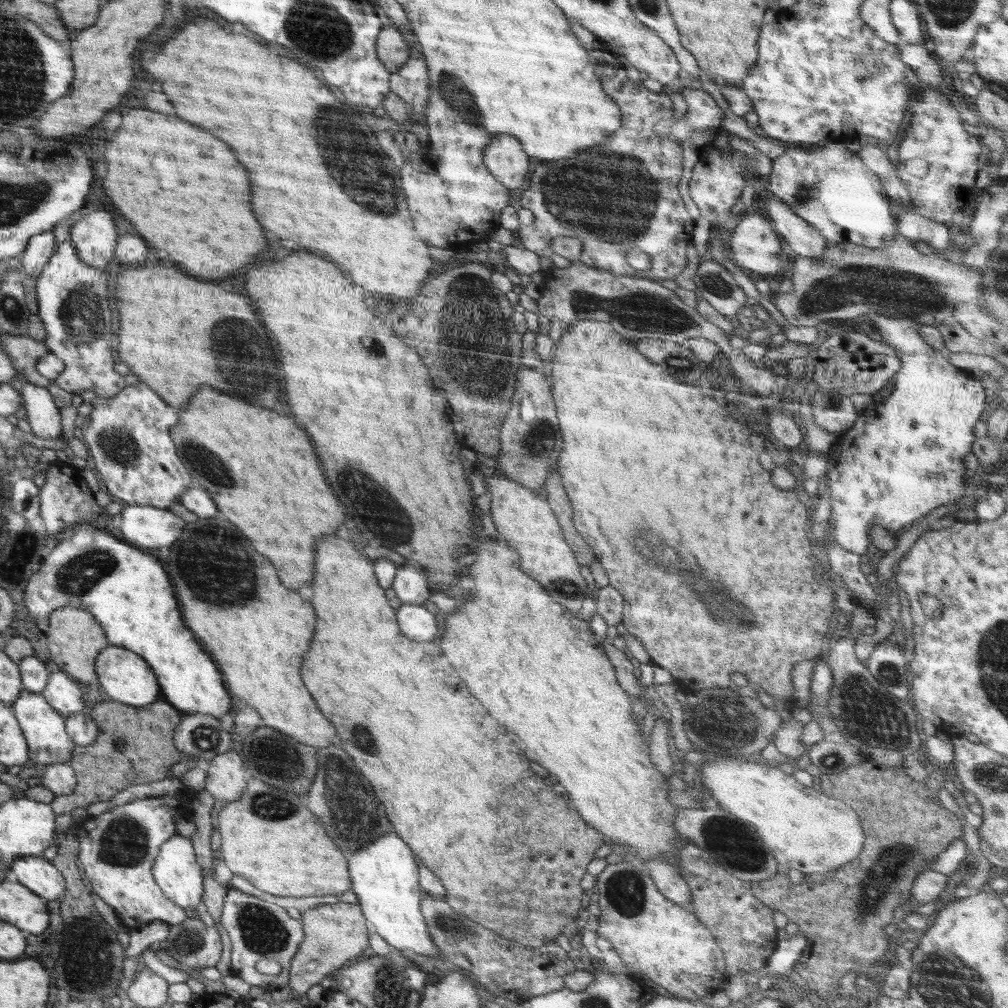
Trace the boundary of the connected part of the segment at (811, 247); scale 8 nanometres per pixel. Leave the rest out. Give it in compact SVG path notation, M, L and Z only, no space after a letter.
M770 195L768 199L760 201L759 208L773 223L773 228L779 233L788 246L798 256L816 259L825 256L825 248L828 242L803 218L792 212L792 209L776 195Z

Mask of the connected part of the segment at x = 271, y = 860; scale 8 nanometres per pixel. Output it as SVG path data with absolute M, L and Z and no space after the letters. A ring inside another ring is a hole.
M249 777L245 791L238 800L227 802L218 814L218 828L222 843L221 858L233 872L248 879L256 888L274 896L307 897L343 894L351 888L347 858L326 836L324 826L306 806L298 794L286 792Z

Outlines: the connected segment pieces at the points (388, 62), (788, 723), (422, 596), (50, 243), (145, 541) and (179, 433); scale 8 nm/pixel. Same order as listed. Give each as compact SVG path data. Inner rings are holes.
M394 24L382 27L377 39L376 54L378 60L390 74L395 73L408 60L410 44L405 38L402 38L402 33Z
M783 709L782 714L783 725L776 730L770 742L786 757L796 760L807 750L801 741L803 725L787 709Z
M398 565L391 588L402 603L424 604L424 600L428 600L430 596L430 588L428 588L428 580L424 578L424 572L414 566Z
M43 232L33 236L27 248L22 252L23 277L36 279L56 249L56 240L52 232Z
M128 505L120 516L122 538L142 548L170 546L184 528L184 520L168 510L150 505Z
M210 386L200 388L190 398L184 410L179 412L177 423L169 428L169 433L176 455L184 468L188 468L192 480L216 500L218 510L252 540L252 546L270 558L278 570L280 582L286 588L304 586L314 572L314 540L336 532L346 512L344 504L334 498L326 484L308 434L300 430L292 418L230 398Z

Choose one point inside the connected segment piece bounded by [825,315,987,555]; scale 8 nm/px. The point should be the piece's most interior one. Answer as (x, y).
(881, 473)

